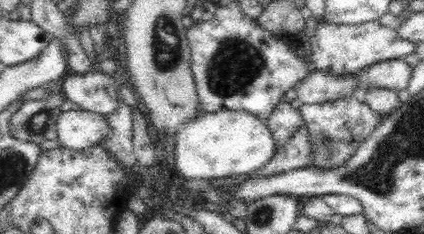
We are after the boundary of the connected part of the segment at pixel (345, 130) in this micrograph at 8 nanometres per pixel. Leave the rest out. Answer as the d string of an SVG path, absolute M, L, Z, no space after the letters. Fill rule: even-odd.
M361 98L302 105L297 110L302 117L304 128L308 131L310 155L314 155L310 156L310 166L305 168L320 171L333 170L346 165L360 147L360 143L364 142L383 119L364 104Z

